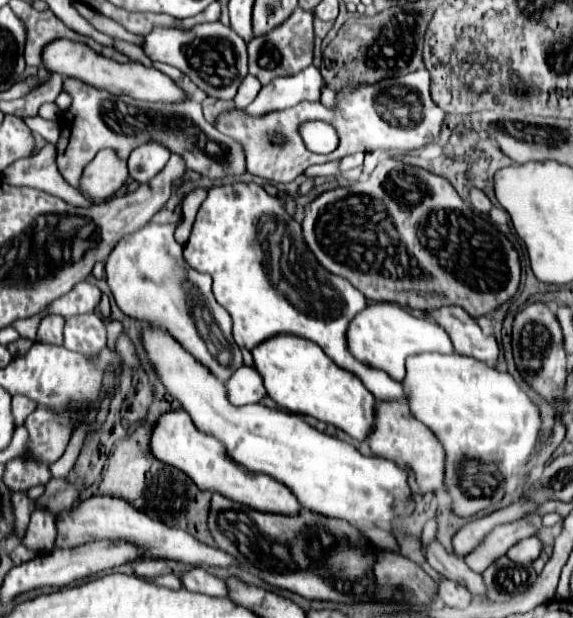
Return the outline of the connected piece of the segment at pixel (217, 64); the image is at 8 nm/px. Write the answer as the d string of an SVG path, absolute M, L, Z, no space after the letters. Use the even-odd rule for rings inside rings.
M201 23L193 29L155 27L143 35L143 51L151 61L163 61L181 69L207 95L217 99L233 99L247 75L247 43L223 23Z

